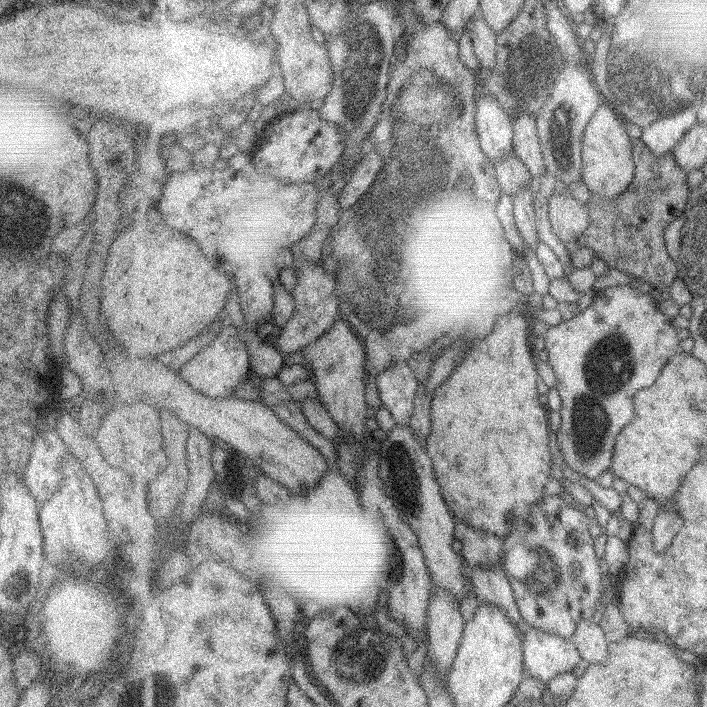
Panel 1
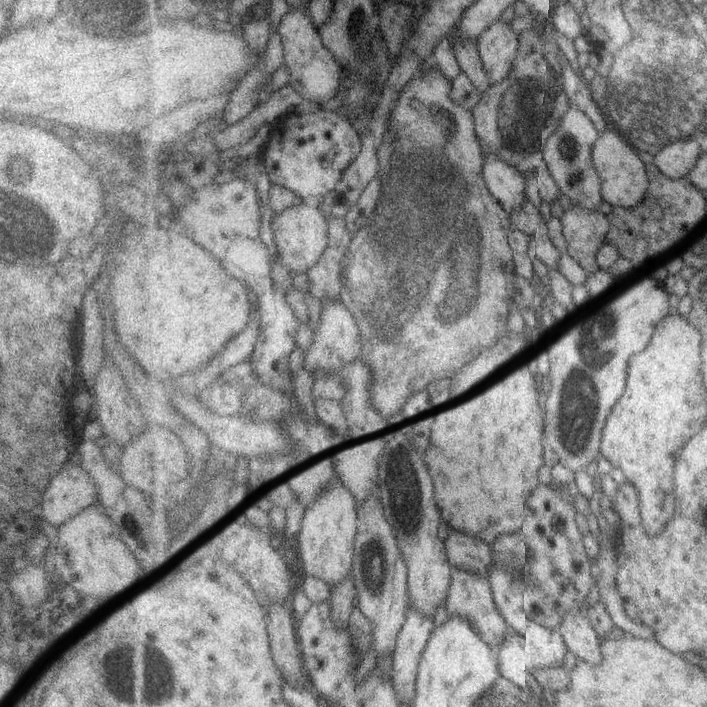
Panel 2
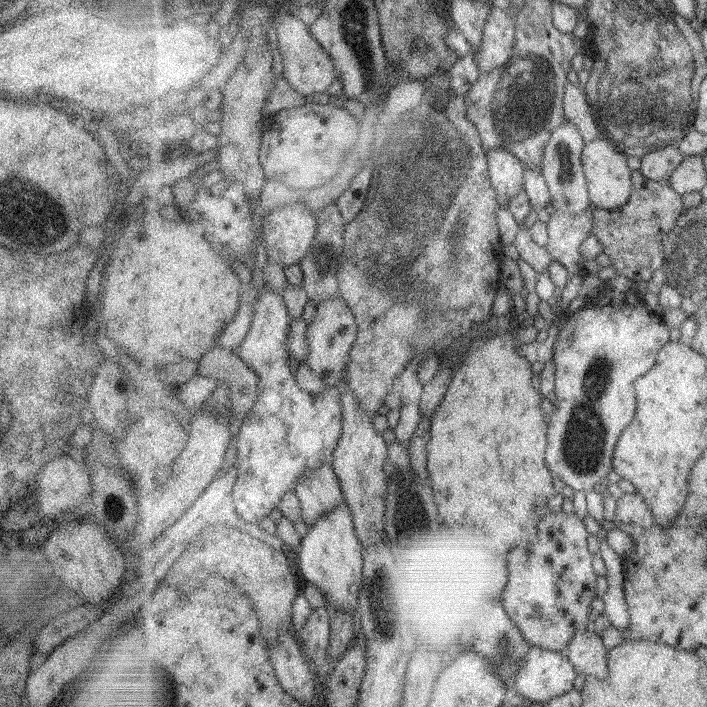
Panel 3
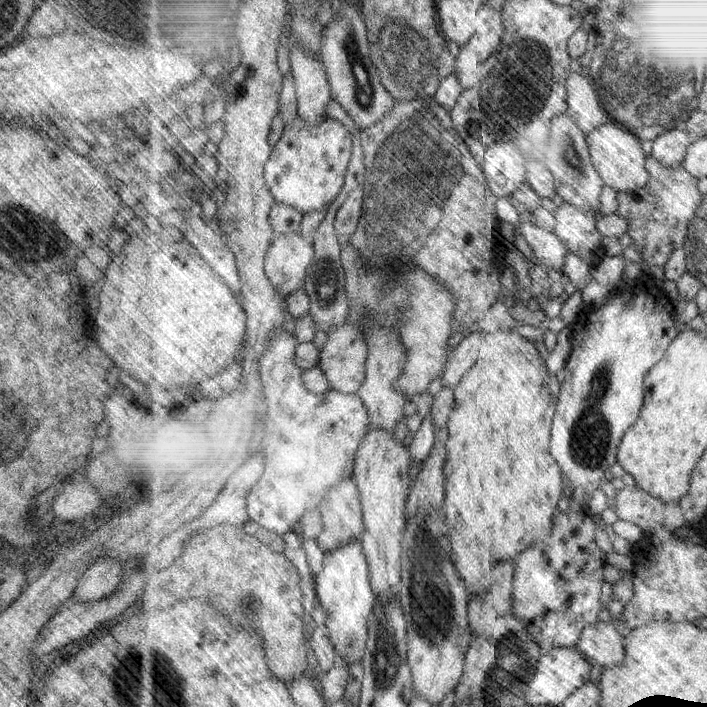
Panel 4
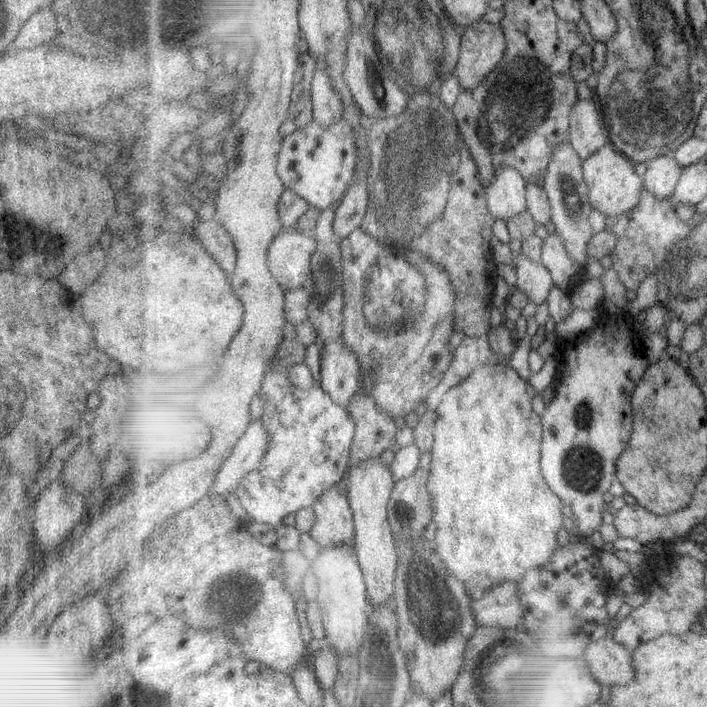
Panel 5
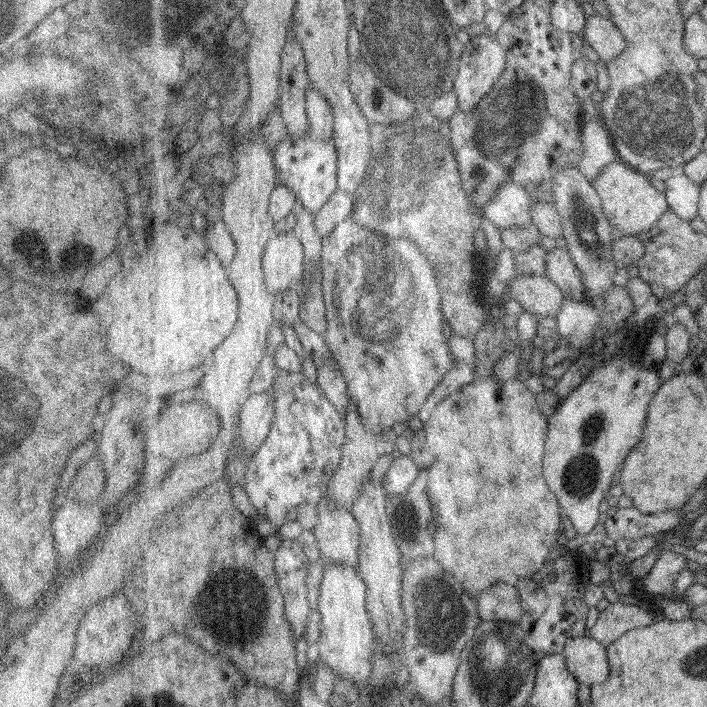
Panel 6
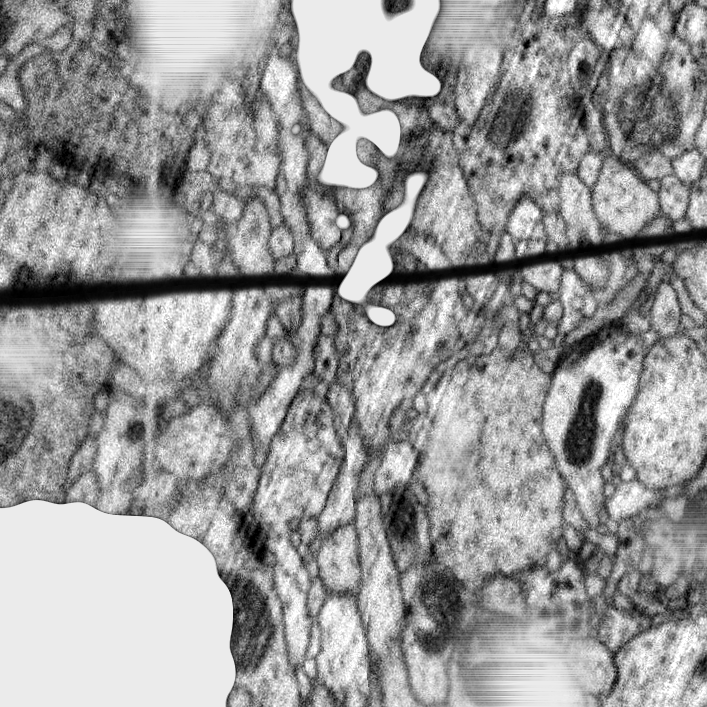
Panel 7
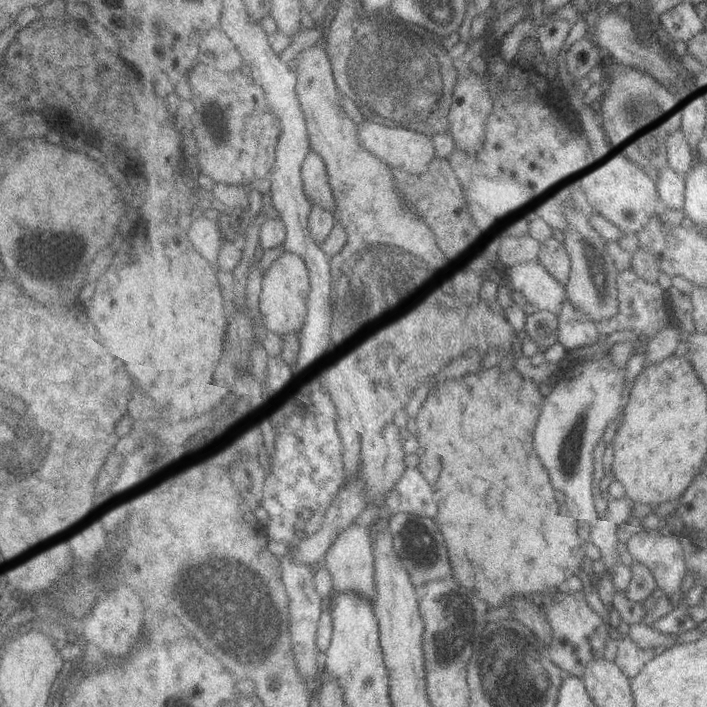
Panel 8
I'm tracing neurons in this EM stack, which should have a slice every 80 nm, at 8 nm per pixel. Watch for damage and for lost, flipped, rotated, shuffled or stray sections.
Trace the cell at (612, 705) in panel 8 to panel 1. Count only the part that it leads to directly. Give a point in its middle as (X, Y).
(592, 643)

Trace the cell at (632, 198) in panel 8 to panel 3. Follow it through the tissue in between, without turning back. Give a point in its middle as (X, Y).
(609, 177)

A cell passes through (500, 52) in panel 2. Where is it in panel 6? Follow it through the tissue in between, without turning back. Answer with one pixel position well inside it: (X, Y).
(484, 60)

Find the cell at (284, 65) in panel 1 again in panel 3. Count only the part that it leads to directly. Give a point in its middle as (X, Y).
(309, 69)

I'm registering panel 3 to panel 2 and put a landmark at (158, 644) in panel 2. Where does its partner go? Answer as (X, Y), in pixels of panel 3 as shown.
(165, 661)

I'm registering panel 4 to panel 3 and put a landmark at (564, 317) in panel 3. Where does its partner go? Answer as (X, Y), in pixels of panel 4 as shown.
(578, 301)

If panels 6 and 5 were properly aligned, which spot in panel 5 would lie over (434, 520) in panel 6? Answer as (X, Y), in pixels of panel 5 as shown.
(432, 520)

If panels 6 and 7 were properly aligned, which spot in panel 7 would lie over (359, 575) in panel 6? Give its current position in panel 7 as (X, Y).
(357, 580)

